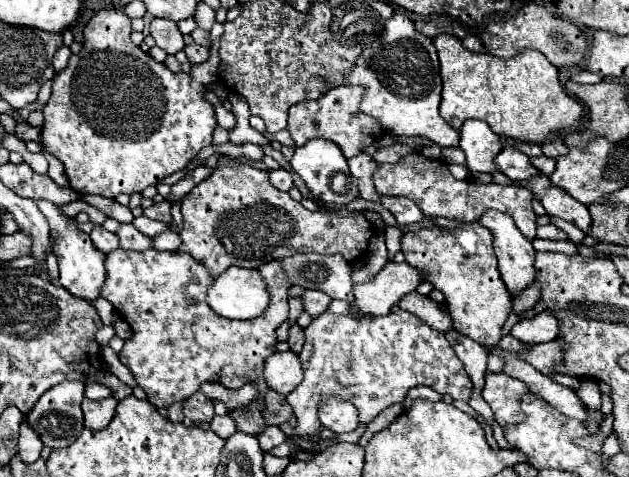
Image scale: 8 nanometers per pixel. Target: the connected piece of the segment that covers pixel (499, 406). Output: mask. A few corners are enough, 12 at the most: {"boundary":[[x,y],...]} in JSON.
{"boundary":[[505,373],[485,375],[483,399],[501,427],[523,421],[529,389]]}

